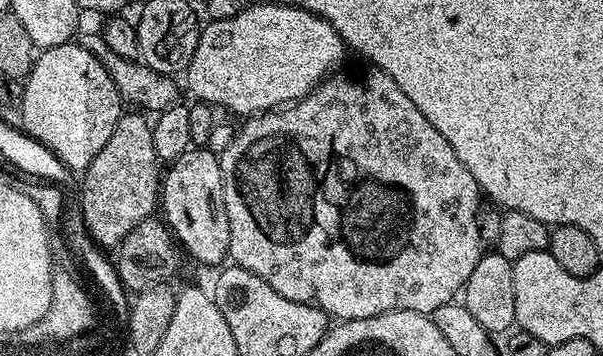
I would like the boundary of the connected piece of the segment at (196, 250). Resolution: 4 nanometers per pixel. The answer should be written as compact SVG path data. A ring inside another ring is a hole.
M193 146L171 161L169 168L162 176L162 216L172 236L198 263L223 265L230 246L230 222L226 218L220 156L207 146Z

